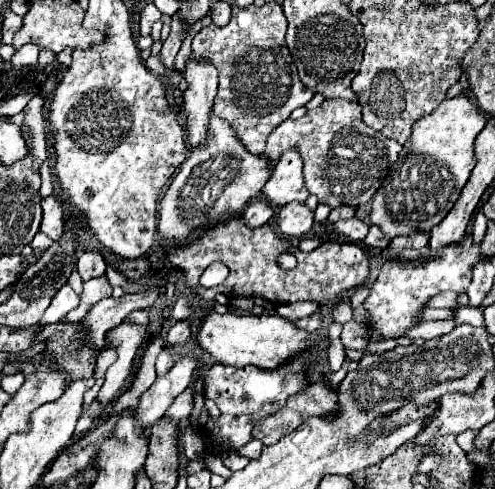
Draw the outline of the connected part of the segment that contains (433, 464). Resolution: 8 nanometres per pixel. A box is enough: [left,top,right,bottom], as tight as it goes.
[418,453,442,473]

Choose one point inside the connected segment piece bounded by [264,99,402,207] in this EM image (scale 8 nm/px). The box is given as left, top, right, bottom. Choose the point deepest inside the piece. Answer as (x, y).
(345, 161)

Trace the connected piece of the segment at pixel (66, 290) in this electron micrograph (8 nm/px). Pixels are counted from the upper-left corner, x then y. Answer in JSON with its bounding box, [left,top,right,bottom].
[40,283,80,325]

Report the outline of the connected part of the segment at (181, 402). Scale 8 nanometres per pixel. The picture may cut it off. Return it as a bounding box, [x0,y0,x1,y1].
[164,389,194,421]

